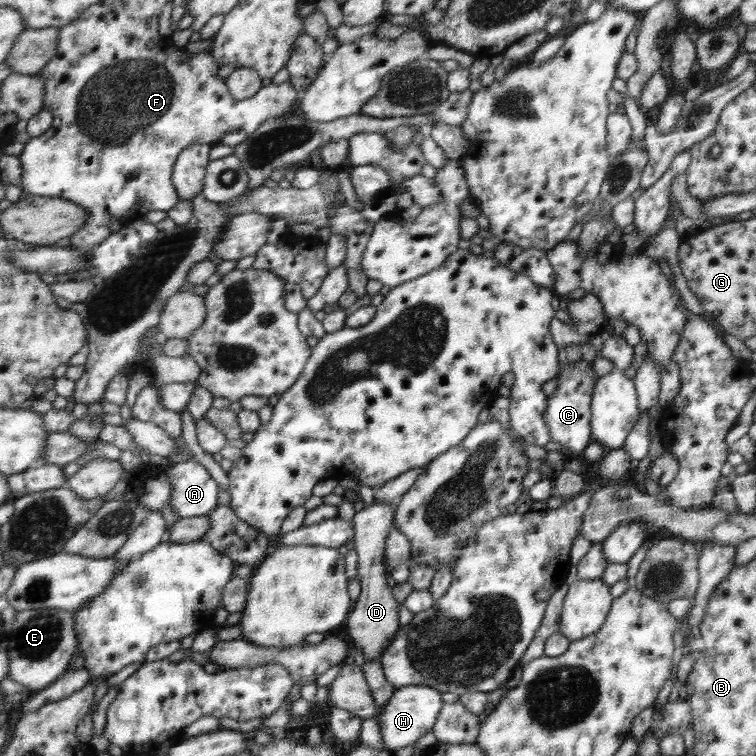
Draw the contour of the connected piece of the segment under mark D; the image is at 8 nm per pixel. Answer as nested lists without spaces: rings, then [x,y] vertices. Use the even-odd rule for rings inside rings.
[[[374,501],[369,506],[363,507],[359,512],[355,512],[352,522],[354,524],[354,546],[358,555],[357,574],[360,576],[361,593],[354,610],[350,613],[349,624],[346,625],[348,639],[352,646],[360,648],[366,661],[378,660],[382,657],[382,652],[386,651],[389,641],[394,638],[401,626],[398,612],[400,612],[400,600],[394,600],[392,590],[388,588],[386,580],[386,540],[388,534],[394,530],[394,516],[397,514],[397,501],[392,503],[380,503]]]

